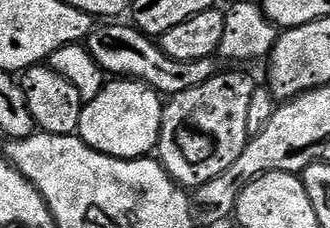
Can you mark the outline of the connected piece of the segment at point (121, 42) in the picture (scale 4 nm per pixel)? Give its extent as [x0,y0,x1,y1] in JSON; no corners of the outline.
[87,25,223,97]

